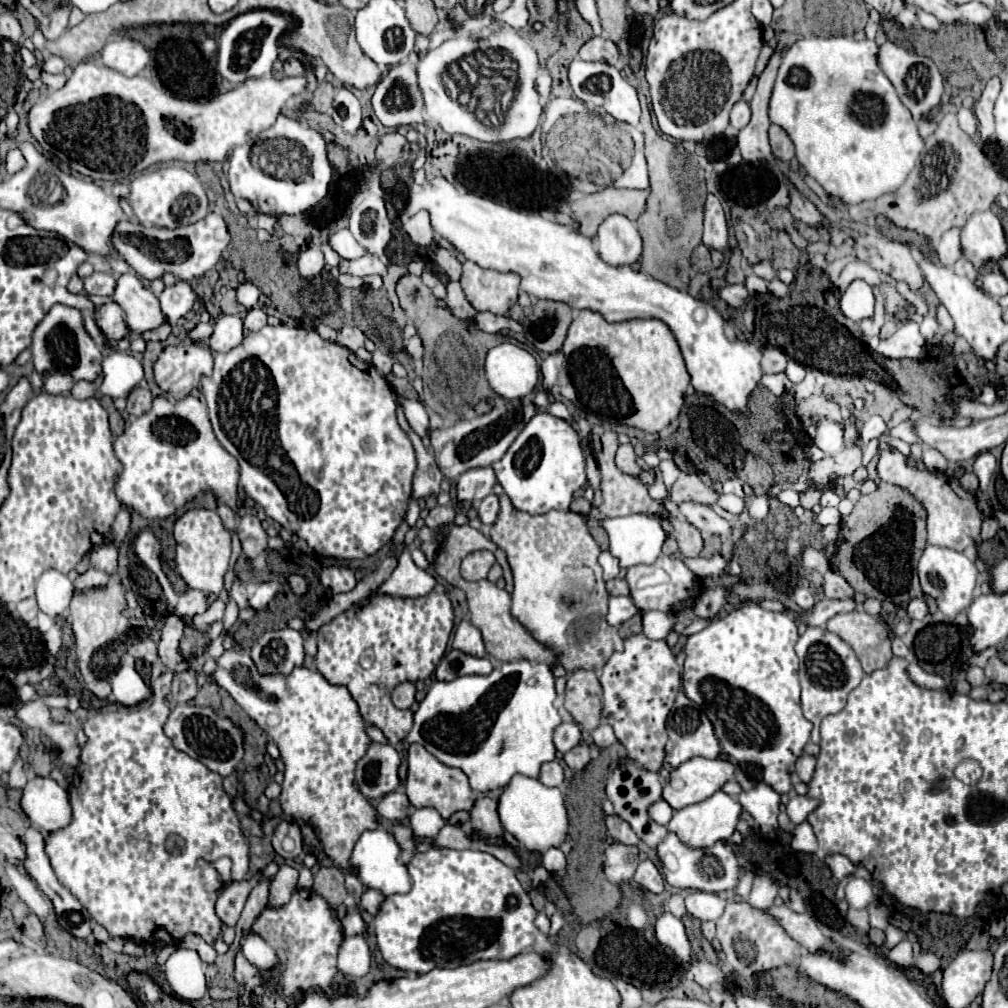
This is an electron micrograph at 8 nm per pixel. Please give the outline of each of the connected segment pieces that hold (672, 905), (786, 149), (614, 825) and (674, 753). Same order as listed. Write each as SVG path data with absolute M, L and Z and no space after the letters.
M673 894L673 896L669 898L669 902L667 902L667 908L669 908L669 912L671 912L673 916L681 918L681 916L685 914L685 904L683 904L683 896L681 896L681 894Z
M771 124L769 128L769 142L771 142L771 150L773 154L783 160L783 162L791 162L795 158L795 148L791 138L787 136L787 132L783 128L779 128L777 124Z
M613 814L613 816L607 816L605 818L605 824L607 824L607 832L615 838L615 840L619 840L619 842L623 842L623 844L637 844L637 834L631 830L631 826L623 820L623 818L619 818L617 814Z
M679 692L677 694L675 706L669 712L669 718L667 718L667 734L669 734L669 742L667 742L667 748L665 748L665 752L667 752L665 762L671 764L673 768L677 768L679 764L687 762L693 756L719 758L719 754L721 754L721 746L719 746L719 740L717 740L717 736L713 732L713 724L709 722L709 718L705 716L705 712L695 702L691 702L685 696L685 692Z

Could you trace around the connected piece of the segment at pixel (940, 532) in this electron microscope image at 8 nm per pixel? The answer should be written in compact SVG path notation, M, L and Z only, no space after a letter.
M881 452L877 464L879 476L899 488L905 488L913 498L917 498L927 510L927 542L935 546L953 548L957 552L965 552L981 534L983 514L977 508L977 500L973 494L963 490L955 478L949 478L941 472L919 472L917 468L909 468L905 458L895 452Z

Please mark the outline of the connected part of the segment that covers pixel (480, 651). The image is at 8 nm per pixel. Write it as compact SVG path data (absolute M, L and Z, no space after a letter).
M463 620L457 626L455 638L453 638L453 648L459 648L461 652L467 652L469 656L479 656L479 658L487 656L483 640L481 640L481 632L467 620Z

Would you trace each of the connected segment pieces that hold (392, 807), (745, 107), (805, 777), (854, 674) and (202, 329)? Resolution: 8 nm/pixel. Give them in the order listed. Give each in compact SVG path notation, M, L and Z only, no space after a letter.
M397 790L397 792L391 792L391 794L387 794L385 798L381 798L377 802L377 812L385 820L401 822L401 820L405 820L413 812L413 806L407 800L407 794L403 790Z
M739 100L733 106L733 110L731 110L731 126L735 130L741 130L749 120L751 120L751 108L749 108L749 104L745 100Z
M807 754L799 756L799 760L795 762L795 772L799 774L799 778L803 782L809 782L811 780L813 770L815 770L815 758L813 756L807 756Z
M805 628L795 644L795 652L799 656L799 680L801 680L801 704L803 714L809 722L813 722L811 742L819 744L819 724L825 716L837 714L845 708L847 696L853 688L859 686L865 672L855 656L855 652L833 632L825 628Z
M199 322L193 330L187 332L187 338L189 338L191 342L195 342L195 344L203 344L203 340L207 340L207 338L211 336L211 332L213 332L213 326L211 326L211 324Z

